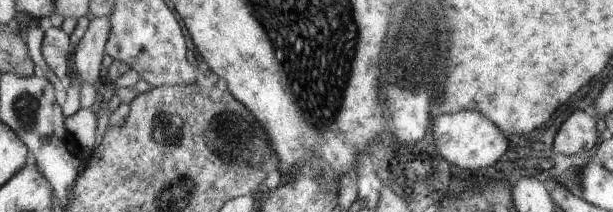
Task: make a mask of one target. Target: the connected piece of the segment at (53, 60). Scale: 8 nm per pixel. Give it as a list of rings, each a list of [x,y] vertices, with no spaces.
[[[50,27],[45,30],[41,54],[57,78],[67,82],[67,77],[69,77],[68,64],[72,54],[69,35],[62,28]]]

